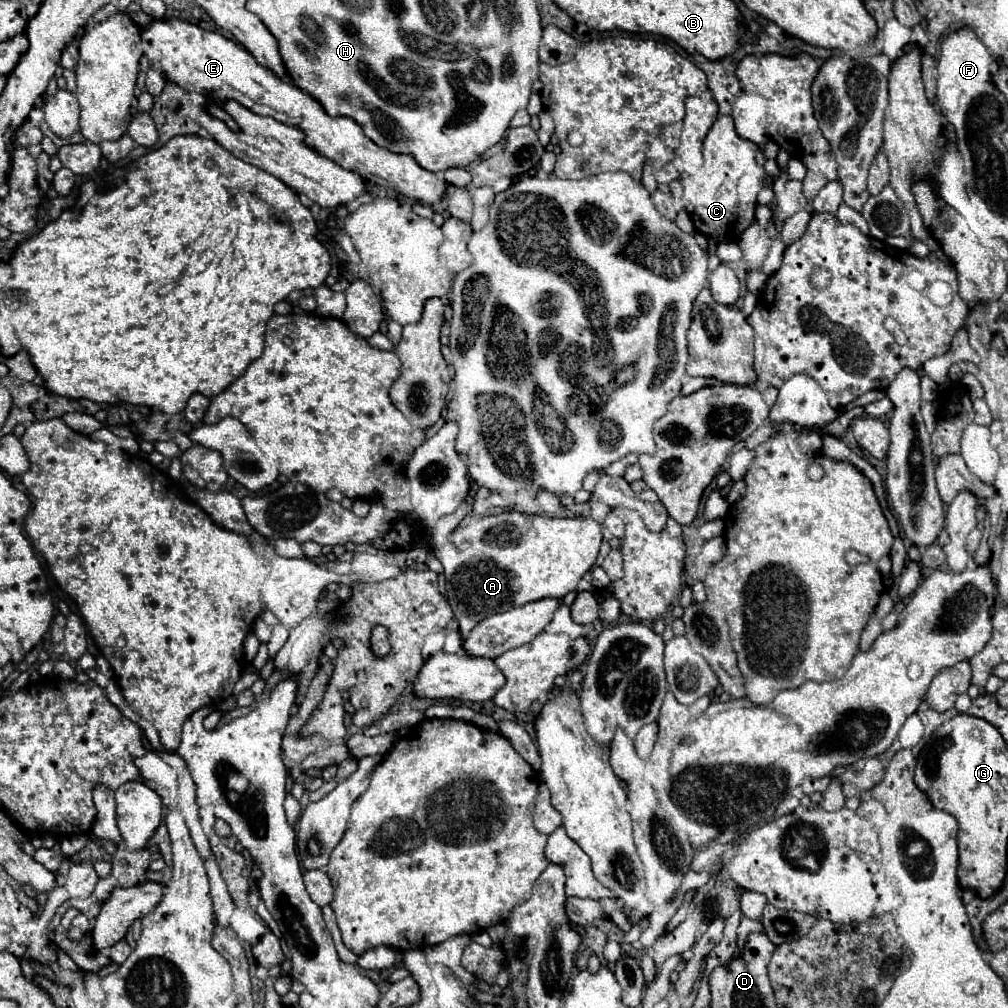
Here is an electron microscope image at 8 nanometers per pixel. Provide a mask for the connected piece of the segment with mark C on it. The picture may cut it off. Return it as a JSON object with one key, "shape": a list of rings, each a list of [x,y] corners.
{"shape":[[[719,115],[715,119],[715,123],[711,125],[711,129],[707,131],[707,135],[703,139],[703,147],[701,147],[703,163],[701,163],[701,167],[695,173],[681,173],[681,177],[679,177],[679,183],[683,185],[683,207],[691,215],[691,221],[695,223],[699,233],[713,237],[719,243],[725,241],[725,239],[737,241],[739,239],[737,231],[741,231],[745,225],[749,225],[753,221],[755,197],[763,187],[761,179],[765,175],[763,165],[759,165],[757,159],[755,159],[755,151],[757,151],[755,143],[745,141],[735,133],[731,115]]]}

